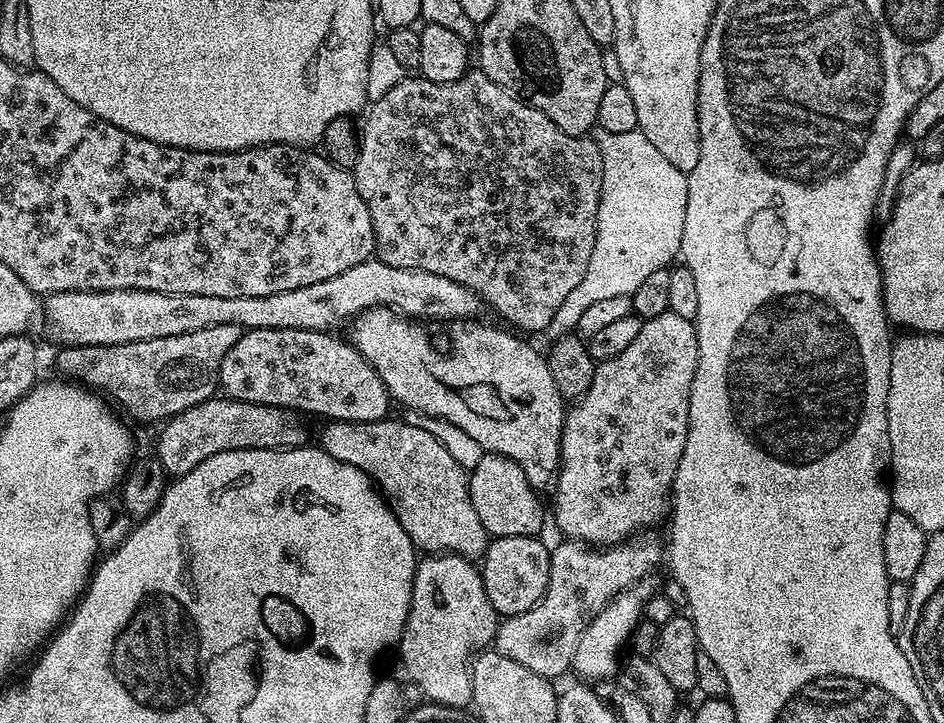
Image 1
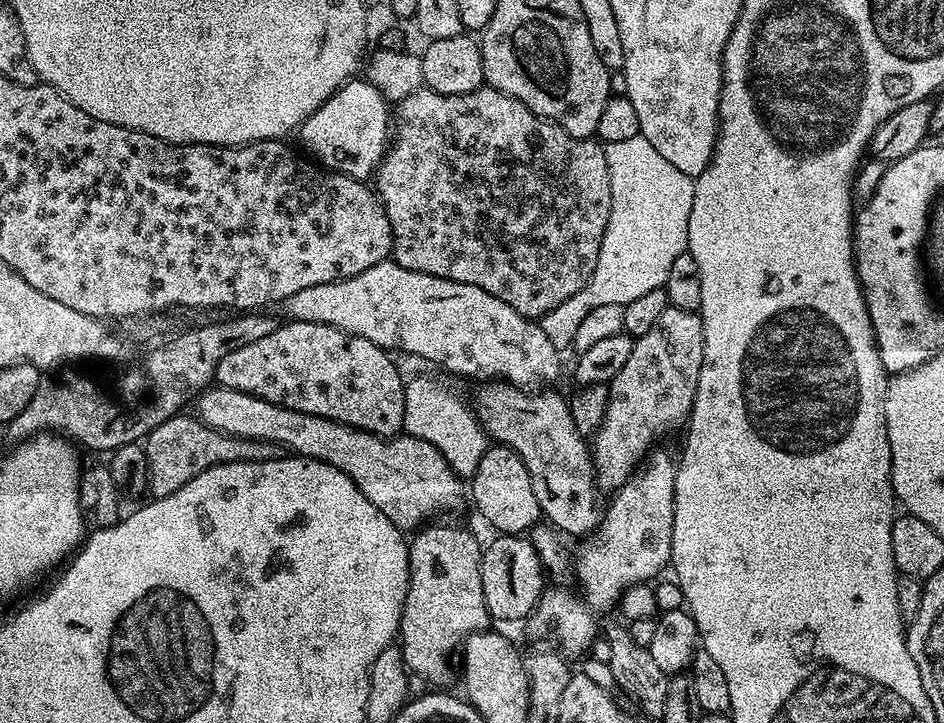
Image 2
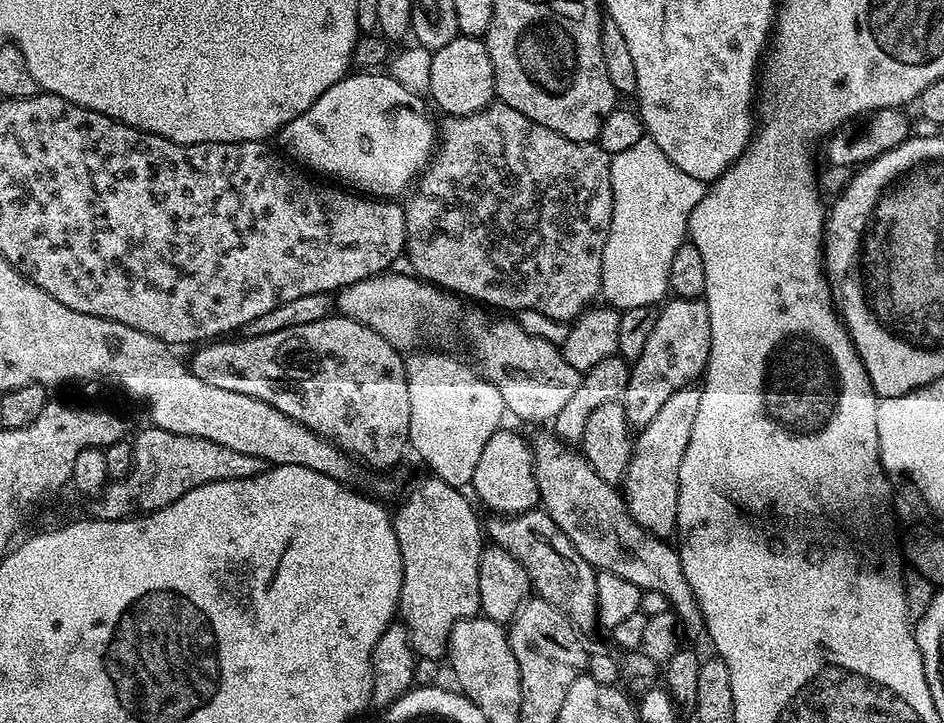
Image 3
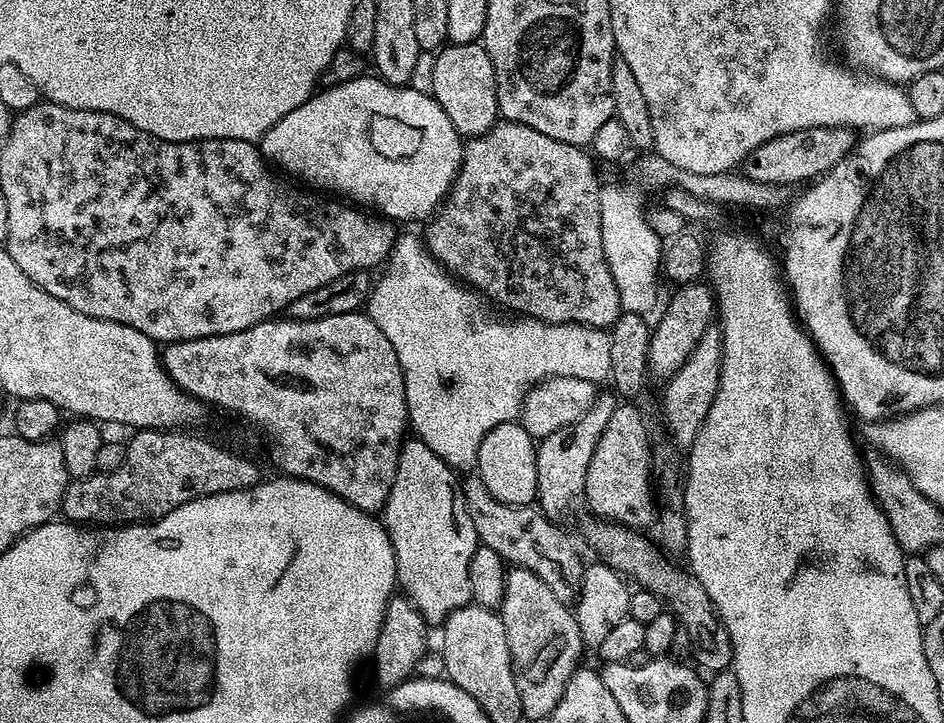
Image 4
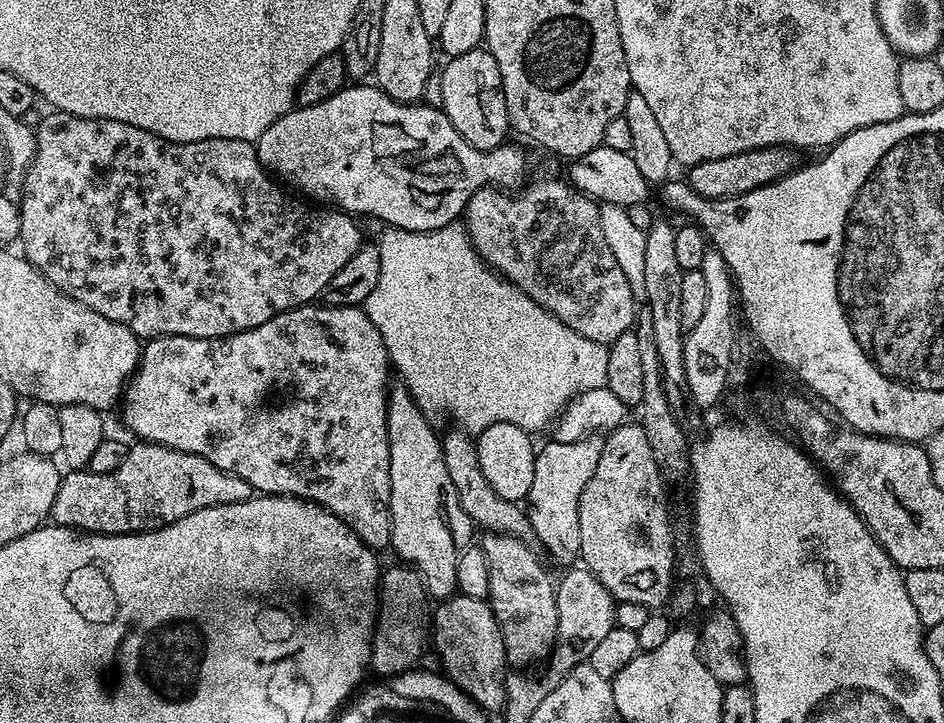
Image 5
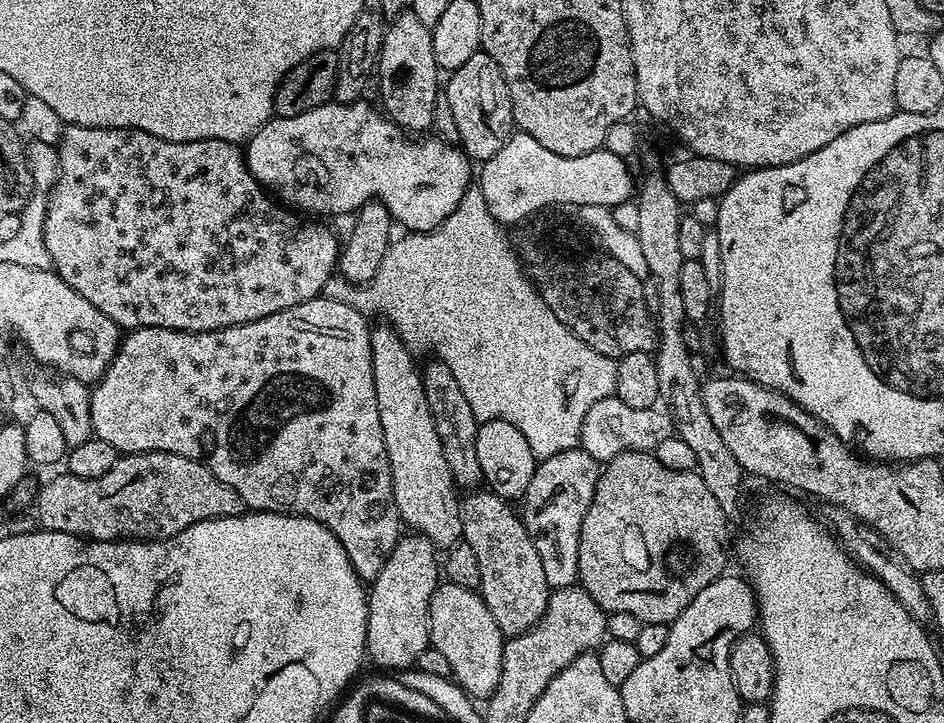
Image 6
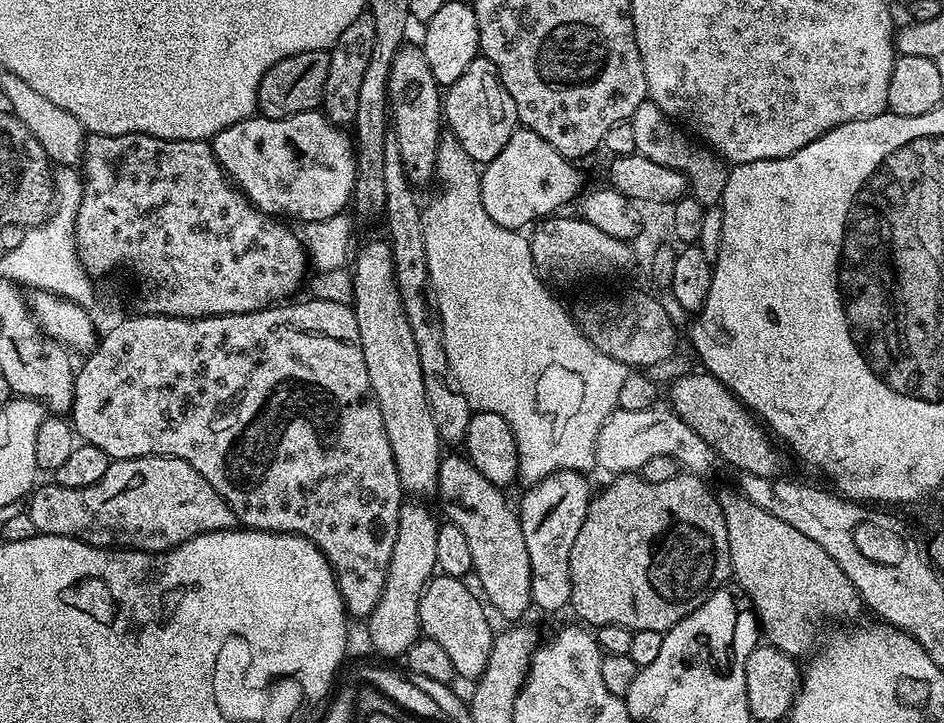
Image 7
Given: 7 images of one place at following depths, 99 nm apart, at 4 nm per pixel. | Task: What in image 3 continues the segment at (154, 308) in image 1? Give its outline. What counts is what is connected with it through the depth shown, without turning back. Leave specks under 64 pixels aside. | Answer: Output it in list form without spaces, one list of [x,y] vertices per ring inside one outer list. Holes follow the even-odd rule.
[[[392,270],[354,282],[335,293],[335,311],[354,322],[362,322],[362,326],[370,326],[374,334],[382,334],[390,346],[401,350],[415,349],[419,340],[425,340],[428,346],[439,345],[436,344],[439,340],[450,339],[460,328],[480,375],[496,387],[498,394],[502,394],[505,409],[511,415],[513,412],[528,424],[555,421],[558,410],[570,402],[582,379],[582,373],[566,362],[557,345],[534,338],[534,334],[526,334],[515,319],[495,320],[487,316],[492,314],[483,307],[466,306],[461,297],[415,275],[407,275],[399,276],[396,270]]]

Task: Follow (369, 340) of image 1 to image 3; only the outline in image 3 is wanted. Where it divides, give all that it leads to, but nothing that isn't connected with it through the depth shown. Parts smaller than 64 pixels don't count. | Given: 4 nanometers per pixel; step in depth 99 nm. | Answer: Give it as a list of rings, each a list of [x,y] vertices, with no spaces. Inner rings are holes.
[[[551,431],[531,441],[532,462],[536,470],[536,485],[543,511],[574,542],[574,550],[602,572],[618,574],[626,582],[634,582],[643,591],[658,591],[669,599],[671,611],[682,625],[683,635],[693,649],[703,650],[711,645],[702,610],[696,601],[686,574],[682,574],[679,551],[668,545],[667,539],[654,536],[629,514],[624,497],[613,485],[607,484],[590,466],[583,451],[571,452],[569,445]]]

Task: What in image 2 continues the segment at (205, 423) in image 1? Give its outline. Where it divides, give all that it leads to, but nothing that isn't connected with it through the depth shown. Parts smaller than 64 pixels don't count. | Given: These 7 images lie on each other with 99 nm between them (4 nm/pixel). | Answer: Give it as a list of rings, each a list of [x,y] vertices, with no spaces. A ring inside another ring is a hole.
[[[177,414],[162,422],[162,426],[154,429],[146,438],[144,449],[148,455],[148,492],[153,497],[174,494],[174,490],[182,490],[190,478],[202,474],[202,470],[213,468],[219,464],[229,464],[230,462],[262,462],[263,460],[275,460],[281,455],[282,449],[278,444],[267,444],[265,440],[247,440],[231,436],[225,432],[214,430],[206,426],[195,415]]]

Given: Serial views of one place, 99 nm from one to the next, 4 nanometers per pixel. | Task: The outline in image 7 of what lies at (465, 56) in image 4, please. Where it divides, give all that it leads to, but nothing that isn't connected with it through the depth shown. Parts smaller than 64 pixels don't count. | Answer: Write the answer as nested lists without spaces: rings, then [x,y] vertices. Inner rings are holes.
[[[477,54],[474,62],[466,66],[466,74],[462,74],[458,82],[447,85],[442,96],[442,116],[447,131],[456,135],[458,142],[462,142],[462,150],[466,150],[478,166],[498,158],[502,146],[510,142],[510,134],[518,127],[514,98],[510,98],[506,86],[502,86],[495,66],[482,54]]]

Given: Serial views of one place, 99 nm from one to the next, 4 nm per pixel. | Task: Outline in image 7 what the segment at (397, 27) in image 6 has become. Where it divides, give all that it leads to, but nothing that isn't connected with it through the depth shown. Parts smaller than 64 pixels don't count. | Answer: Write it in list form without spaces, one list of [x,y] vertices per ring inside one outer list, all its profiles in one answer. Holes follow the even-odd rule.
[[[403,45],[391,63],[388,79],[390,126],[396,134],[404,173],[413,187],[426,185],[435,177],[442,123],[442,90],[430,71],[421,47]]]

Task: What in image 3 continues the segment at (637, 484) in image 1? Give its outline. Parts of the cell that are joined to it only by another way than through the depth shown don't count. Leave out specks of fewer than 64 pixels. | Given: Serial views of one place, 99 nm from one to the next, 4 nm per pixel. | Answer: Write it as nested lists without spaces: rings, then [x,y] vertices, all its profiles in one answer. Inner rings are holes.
[[[702,298],[669,299],[659,309],[654,330],[650,333],[650,338],[646,338],[646,350],[642,350],[642,354],[631,365],[628,374],[628,385],[622,403],[629,425],[636,430],[645,428],[650,418],[658,414],[666,398],[670,398],[670,394],[695,385],[703,377],[709,354],[710,310],[706,301]]]

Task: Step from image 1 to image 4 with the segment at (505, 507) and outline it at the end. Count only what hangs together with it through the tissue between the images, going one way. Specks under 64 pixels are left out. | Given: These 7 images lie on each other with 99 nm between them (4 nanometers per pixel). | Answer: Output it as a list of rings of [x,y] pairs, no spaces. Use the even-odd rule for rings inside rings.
[[[520,422],[494,426],[482,438],[474,450],[474,468],[494,500],[507,504],[532,504],[536,500],[536,446],[537,441]]]

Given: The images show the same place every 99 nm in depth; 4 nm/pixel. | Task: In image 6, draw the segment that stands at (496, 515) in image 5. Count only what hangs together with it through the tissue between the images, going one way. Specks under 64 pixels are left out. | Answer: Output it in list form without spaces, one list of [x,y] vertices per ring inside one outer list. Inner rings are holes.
[[[435,358],[429,361],[429,364],[422,368],[426,402],[430,406],[430,418],[434,418],[434,430],[438,430],[438,438],[442,442],[446,466],[450,466],[452,481],[457,489],[475,489],[484,478],[482,466],[478,466],[478,450],[474,450],[480,424],[474,410],[470,410],[470,402],[466,402],[466,394],[462,394],[462,386],[458,386],[458,378],[450,374],[450,366]]]

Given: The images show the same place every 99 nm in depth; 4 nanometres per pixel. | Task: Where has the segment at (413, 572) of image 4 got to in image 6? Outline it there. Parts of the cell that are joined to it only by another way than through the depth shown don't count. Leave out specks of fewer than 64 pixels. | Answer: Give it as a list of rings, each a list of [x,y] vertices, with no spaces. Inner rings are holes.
[[[380,322],[370,331],[370,348],[372,365],[374,366],[374,394],[378,394],[378,410],[382,418],[382,434],[386,442],[386,450],[390,458],[392,471],[392,489],[394,502],[398,506],[398,514],[405,525],[408,524],[413,533],[425,536],[433,545],[451,546],[464,535],[462,518],[460,517],[461,497],[457,486],[452,481],[450,466],[446,466],[446,458],[442,454],[442,442],[438,438],[438,430],[434,430],[434,418],[430,418],[430,406],[426,402],[424,377],[421,369],[416,368],[417,357],[402,342],[395,328]]]

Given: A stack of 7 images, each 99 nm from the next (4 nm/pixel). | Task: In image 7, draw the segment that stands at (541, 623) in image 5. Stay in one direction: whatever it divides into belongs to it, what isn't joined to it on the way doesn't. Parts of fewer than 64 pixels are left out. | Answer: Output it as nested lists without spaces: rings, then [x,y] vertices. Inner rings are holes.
[[[441,455],[440,473],[438,474],[438,497],[440,504],[444,507],[447,519],[462,534],[466,534],[470,554],[474,558],[472,567],[474,577],[480,583],[479,591],[483,599],[489,605],[493,604],[508,622],[516,622],[520,615],[527,608],[533,607],[532,603],[532,571],[530,570],[530,554],[526,554],[526,538],[522,538],[522,526],[515,507],[508,505],[508,500],[504,497],[505,493],[494,482],[490,482],[483,474],[478,474],[478,470],[470,463],[467,455],[460,456]]]

